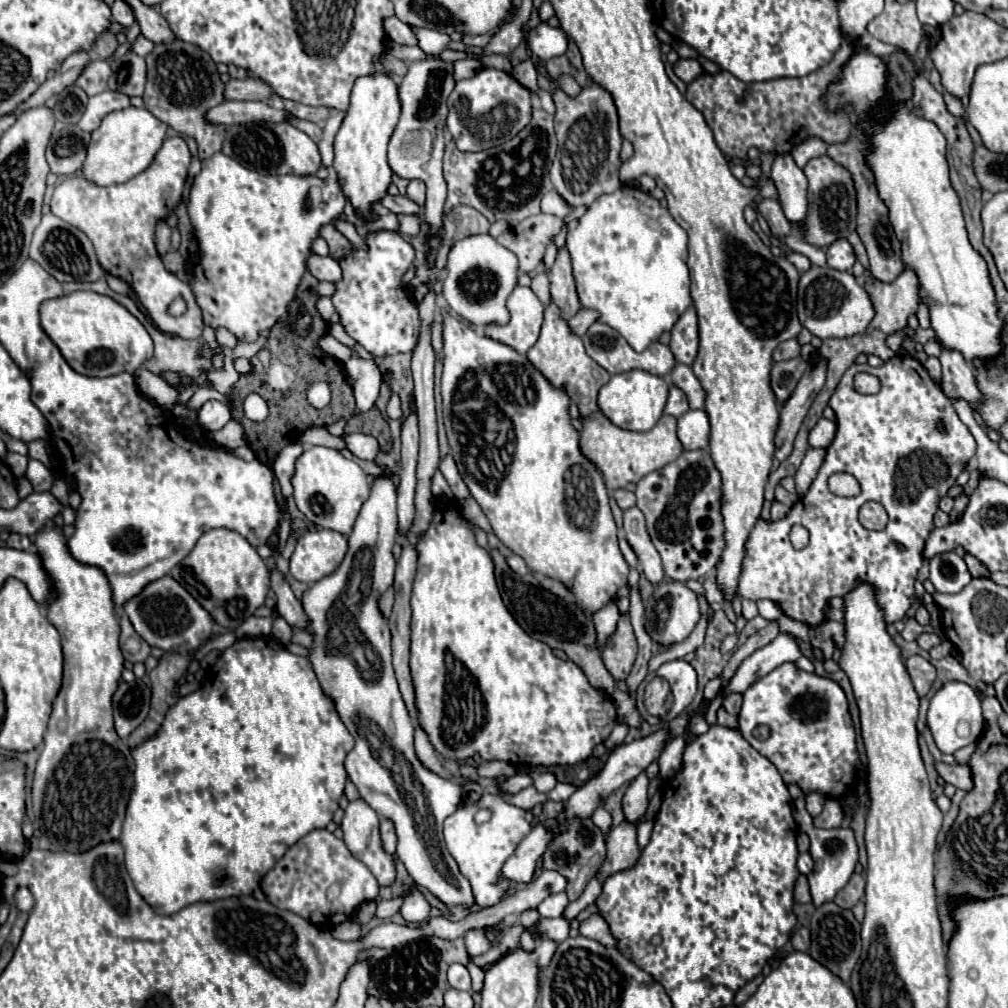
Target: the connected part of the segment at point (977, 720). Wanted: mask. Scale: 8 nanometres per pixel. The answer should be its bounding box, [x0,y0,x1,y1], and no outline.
[927,683,983,753]

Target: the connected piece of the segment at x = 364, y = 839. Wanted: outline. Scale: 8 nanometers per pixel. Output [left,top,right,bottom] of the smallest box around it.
[341,799,395,885]

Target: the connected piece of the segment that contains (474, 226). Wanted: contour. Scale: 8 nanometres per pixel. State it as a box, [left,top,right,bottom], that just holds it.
[443,205,491,241]

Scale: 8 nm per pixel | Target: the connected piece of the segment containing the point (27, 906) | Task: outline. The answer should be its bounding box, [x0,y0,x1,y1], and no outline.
[15,887,35,913]

